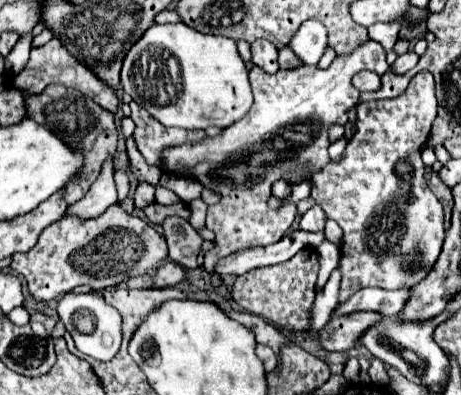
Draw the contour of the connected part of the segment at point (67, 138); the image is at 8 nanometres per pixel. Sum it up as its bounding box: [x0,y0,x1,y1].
[20,85,116,205]

